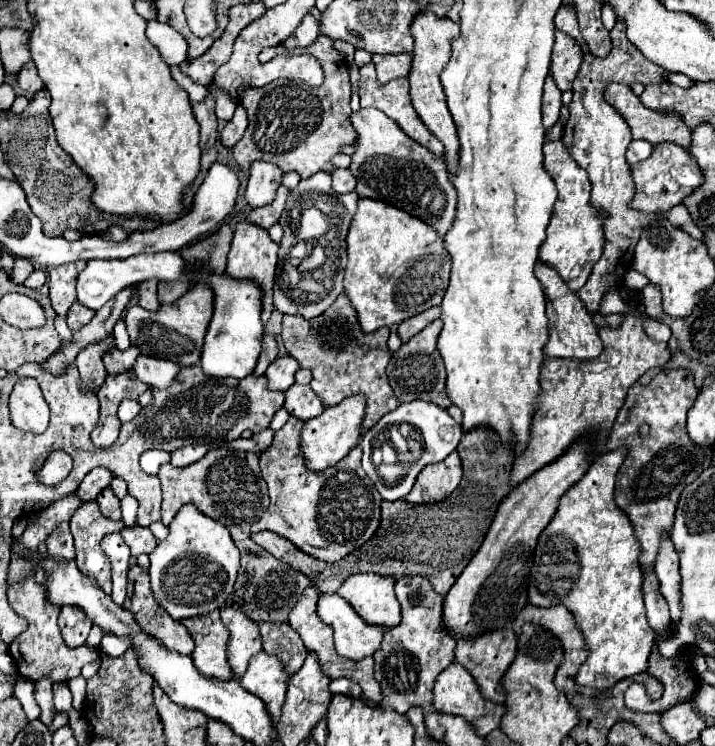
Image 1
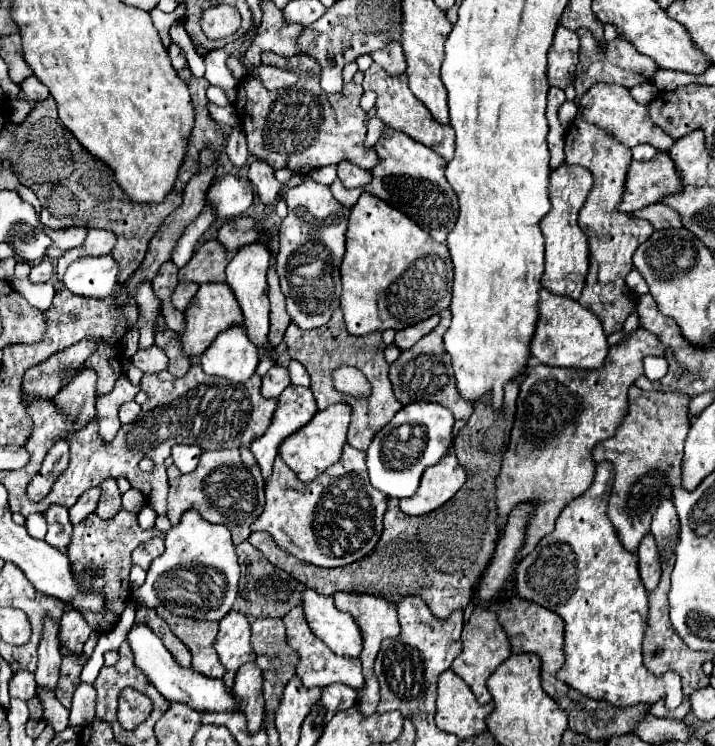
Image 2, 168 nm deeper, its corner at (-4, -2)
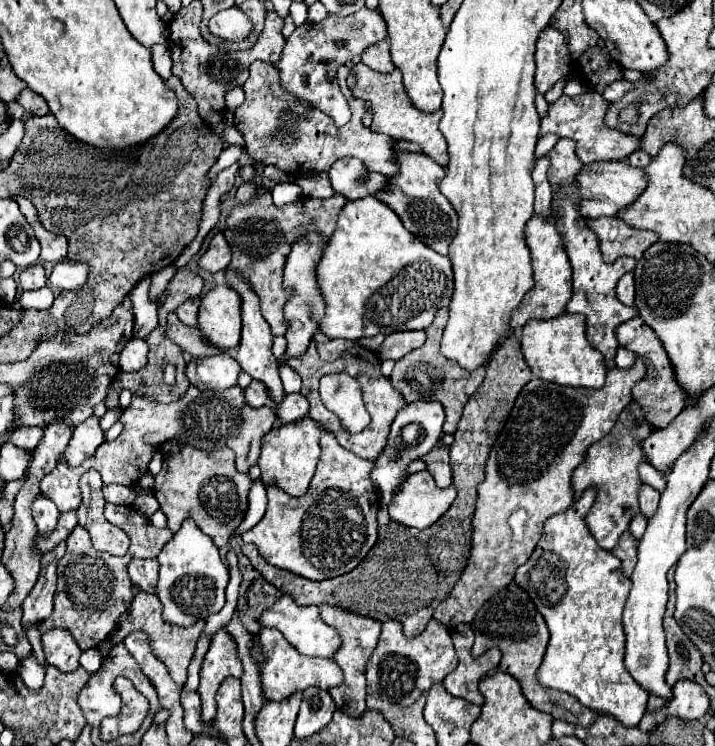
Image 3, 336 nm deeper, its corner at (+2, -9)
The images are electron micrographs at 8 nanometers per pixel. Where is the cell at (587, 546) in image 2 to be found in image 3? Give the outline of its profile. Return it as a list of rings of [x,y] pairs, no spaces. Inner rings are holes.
[[[588,487],[570,509],[558,513],[556,517],[550,517],[544,523],[540,543],[536,545],[530,561],[524,567],[516,569],[514,583],[522,585],[522,589],[530,595],[532,603],[542,613],[550,629],[550,643],[544,661],[538,669],[538,681],[544,687],[574,695],[582,705],[590,707],[592,711],[602,711],[602,715],[612,715],[620,723],[636,727],[646,713],[648,691],[642,689],[624,667],[626,633],[622,627],[622,609],[628,597],[628,589],[632,589],[632,583],[630,577],[622,573],[620,559],[610,551],[600,549],[600,545],[586,527],[584,519],[588,515],[590,505],[596,501],[596,493],[598,489]]]

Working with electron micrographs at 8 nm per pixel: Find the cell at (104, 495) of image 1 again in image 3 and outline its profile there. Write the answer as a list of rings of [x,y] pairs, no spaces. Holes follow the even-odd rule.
[[[86,471],[82,475],[82,503],[78,507],[78,523],[90,533],[92,543],[98,551],[106,551],[110,555],[124,555],[128,553],[128,535],[106,521],[106,499],[102,495],[102,487],[104,483],[100,479],[100,473]]]

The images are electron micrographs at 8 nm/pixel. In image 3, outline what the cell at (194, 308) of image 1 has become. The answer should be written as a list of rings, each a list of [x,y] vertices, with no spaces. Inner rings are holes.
[[[218,285],[202,297],[198,329],[216,349],[230,351],[240,343],[240,295],[228,285]]]

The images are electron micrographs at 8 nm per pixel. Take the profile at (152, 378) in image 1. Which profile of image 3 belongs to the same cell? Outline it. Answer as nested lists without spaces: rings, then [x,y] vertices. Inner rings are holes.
[[[130,339],[120,353],[122,371],[138,371],[148,363],[148,345],[142,339]]]

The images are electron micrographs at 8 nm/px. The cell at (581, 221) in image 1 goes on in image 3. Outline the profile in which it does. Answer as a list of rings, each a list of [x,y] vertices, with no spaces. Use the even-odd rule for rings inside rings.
[[[550,205],[550,215],[540,217],[534,213],[526,223],[526,243],[532,253],[532,267],[534,267],[534,281],[536,285],[524,295],[522,303],[512,313],[512,329],[520,329],[528,319],[552,319],[566,311],[566,305],[572,297],[572,267],[568,261],[568,253],[564,249],[562,235],[558,231],[558,211]]]

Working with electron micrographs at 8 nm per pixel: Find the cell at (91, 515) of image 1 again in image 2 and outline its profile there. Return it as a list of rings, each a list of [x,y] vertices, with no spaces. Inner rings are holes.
[[[120,510],[112,520],[100,520],[96,514],[90,514],[86,520],[82,520],[78,526],[74,526],[72,530],[72,540],[66,548],[66,556],[72,564],[72,574],[74,580],[78,582],[80,590],[86,592],[100,592],[106,598],[106,610],[104,614],[94,614],[94,612],[82,612],[82,616],[86,618],[86,622],[90,624],[90,628],[94,632],[108,632],[114,628],[118,616],[122,614],[128,600],[130,600],[130,584],[128,584],[128,574],[130,574],[130,554],[132,550],[152,538],[164,538],[166,534],[162,534],[158,528],[150,528],[150,530],[142,530],[138,526],[136,514],[130,514],[128,510]]]

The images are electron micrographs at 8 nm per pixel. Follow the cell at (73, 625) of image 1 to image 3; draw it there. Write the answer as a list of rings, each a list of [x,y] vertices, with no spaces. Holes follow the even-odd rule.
[[[52,629],[42,635],[44,655],[48,665],[58,667],[60,671],[74,671],[80,665],[80,647],[76,639],[66,629]]]

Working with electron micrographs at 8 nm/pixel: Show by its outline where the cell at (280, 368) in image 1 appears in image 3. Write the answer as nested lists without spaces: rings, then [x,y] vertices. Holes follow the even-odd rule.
[[[252,381],[250,387],[246,389],[246,403],[248,403],[250,407],[262,407],[262,405],[266,405],[268,401],[270,401],[270,397],[268,397],[266,385],[264,385],[262,381]]]

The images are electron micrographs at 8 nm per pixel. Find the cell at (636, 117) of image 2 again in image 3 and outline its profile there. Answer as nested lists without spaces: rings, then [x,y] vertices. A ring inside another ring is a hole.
[[[586,91],[580,97],[566,97],[562,95],[556,103],[548,107],[548,115],[542,119],[540,137],[546,133],[556,133],[560,137],[570,137],[576,141],[576,153],[584,163],[594,161],[620,161],[628,157],[632,151],[640,149],[640,137],[632,137],[630,133],[620,133],[618,129],[612,129],[604,125],[604,117],[608,113],[608,101],[594,93]]]

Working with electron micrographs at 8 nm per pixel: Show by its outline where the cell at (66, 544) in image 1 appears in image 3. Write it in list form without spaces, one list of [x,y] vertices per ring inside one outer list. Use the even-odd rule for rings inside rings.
[[[40,495],[32,503],[32,517],[34,517],[36,527],[38,527],[42,537],[48,537],[52,533],[52,529],[56,529],[58,515],[60,515],[60,511],[56,509],[56,505],[48,497],[44,497],[44,495]]]

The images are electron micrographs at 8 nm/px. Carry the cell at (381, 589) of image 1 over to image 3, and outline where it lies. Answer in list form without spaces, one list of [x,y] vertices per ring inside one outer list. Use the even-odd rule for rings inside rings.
[[[322,605],[320,607],[320,617],[328,625],[336,627],[340,631],[340,637],[342,637],[342,647],[336,653],[334,661],[344,671],[344,683],[340,687],[332,689],[330,695],[332,695],[338,709],[344,709],[344,713],[348,713],[352,717],[362,717],[364,711],[366,711],[366,663],[368,663],[372,651],[378,645],[382,623],[376,621],[376,619],[370,619],[370,617],[348,613],[348,611],[344,611],[340,607],[332,607],[332,605]]]

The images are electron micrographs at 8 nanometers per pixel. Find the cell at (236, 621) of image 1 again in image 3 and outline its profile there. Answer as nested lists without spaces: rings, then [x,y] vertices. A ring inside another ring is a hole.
[[[224,627],[218,629],[212,635],[210,649],[202,661],[200,671],[200,699],[202,699],[202,721],[210,723],[216,715],[216,689],[222,685],[222,681],[230,675],[242,677],[244,669],[240,669],[240,657],[236,657],[236,643],[228,633],[224,633]]]

